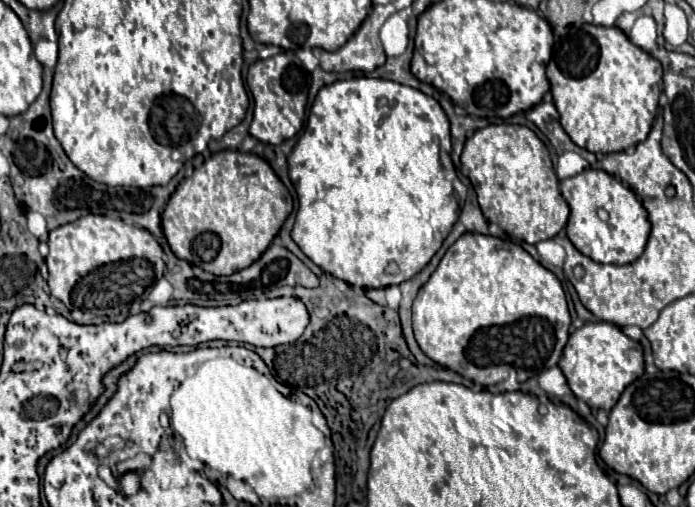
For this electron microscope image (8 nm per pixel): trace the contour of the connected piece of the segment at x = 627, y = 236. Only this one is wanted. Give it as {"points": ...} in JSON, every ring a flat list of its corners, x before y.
{"points":[[586,168,584,172,560,182,560,192,570,206,568,238,598,264,630,264,644,252,650,236,648,212,634,190,626,188,604,170]]}

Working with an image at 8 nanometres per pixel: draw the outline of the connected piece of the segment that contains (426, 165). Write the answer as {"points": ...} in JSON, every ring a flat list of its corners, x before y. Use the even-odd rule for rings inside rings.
{"points":[[368,76,338,80,338,82,332,82,332,84,324,86,318,92,318,96,316,96,316,100,310,108,310,116,308,116,308,122,304,126,302,136,298,138,296,146,292,148,292,152,288,156,290,180,292,180,292,184,296,188,296,194,298,194,298,212,296,212,296,222,294,222,294,228,292,228,292,240,326,274,332,274,334,278,340,278,340,280,344,280,352,286,386,288,386,286,410,280,414,274,418,274,430,262,430,258,442,246,444,238,450,234,450,230,452,230,452,226,458,218,460,194,466,194,466,186,456,176,456,168,454,168,450,157,451,150,452,143,448,118,442,112,440,104,432,96,426,96,426,94,422,94,422,92,418,92,410,86,404,86,404,84,398,84,398,82,392,82,392,80,368,78],[388,262,398,264,400,276,388,276,386,274]]}

